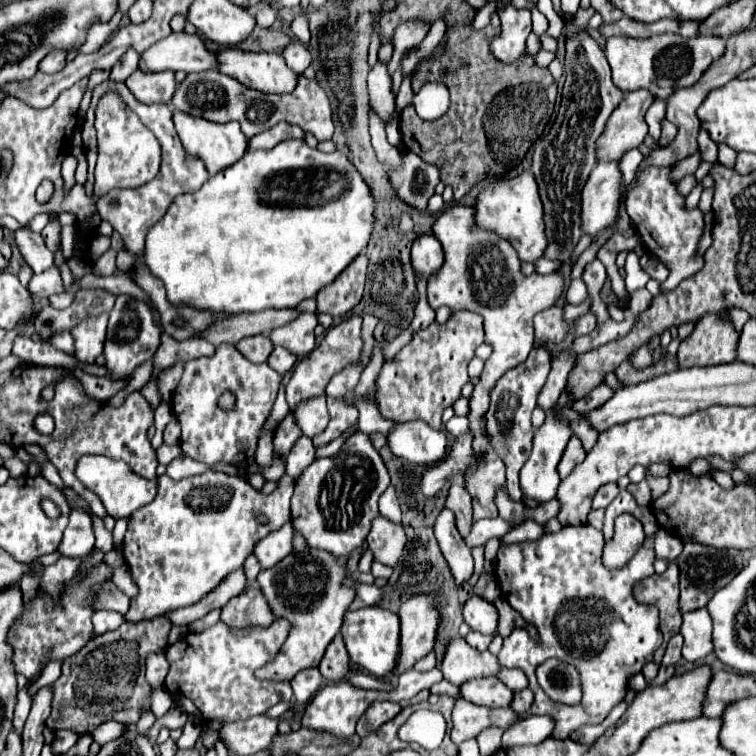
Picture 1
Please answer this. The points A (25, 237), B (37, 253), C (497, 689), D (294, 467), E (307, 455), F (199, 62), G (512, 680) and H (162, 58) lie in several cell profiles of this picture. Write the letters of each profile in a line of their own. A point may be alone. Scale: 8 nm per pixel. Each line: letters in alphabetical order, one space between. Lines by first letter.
A B
C
D E
F H
G

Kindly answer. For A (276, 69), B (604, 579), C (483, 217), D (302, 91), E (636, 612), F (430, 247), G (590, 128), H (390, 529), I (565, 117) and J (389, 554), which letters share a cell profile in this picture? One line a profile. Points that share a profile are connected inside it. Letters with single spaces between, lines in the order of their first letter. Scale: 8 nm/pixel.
A
B E
C
D
F
G I
H J

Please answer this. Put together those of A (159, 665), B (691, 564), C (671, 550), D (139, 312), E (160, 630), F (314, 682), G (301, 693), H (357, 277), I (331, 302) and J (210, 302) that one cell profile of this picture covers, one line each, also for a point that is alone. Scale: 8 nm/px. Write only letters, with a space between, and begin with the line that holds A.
A
B
C
D
E
F G
H I
J

